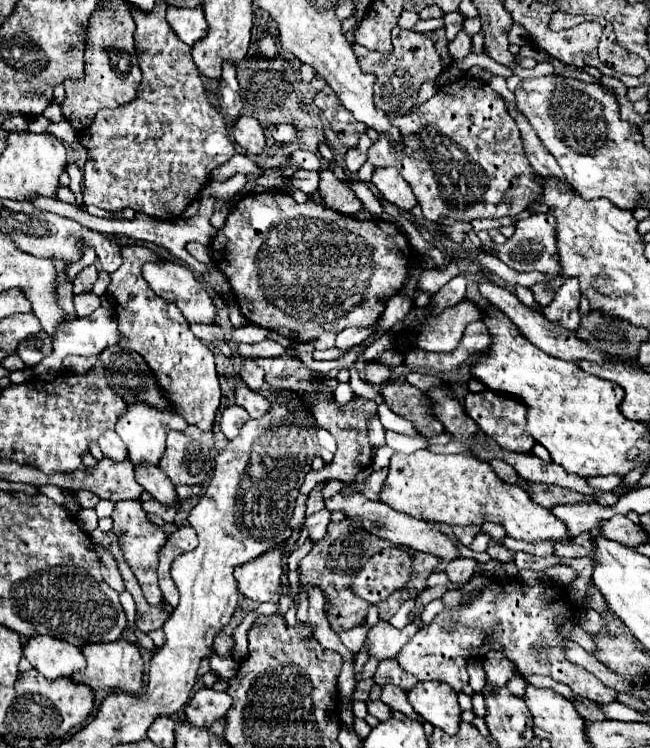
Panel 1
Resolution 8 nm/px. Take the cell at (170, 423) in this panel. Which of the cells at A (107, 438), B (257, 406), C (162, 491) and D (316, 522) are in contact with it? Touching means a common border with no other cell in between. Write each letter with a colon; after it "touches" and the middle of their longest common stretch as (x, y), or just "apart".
A: touches (123, 442)
B: apart
C: touches (146, 464)
D: apart

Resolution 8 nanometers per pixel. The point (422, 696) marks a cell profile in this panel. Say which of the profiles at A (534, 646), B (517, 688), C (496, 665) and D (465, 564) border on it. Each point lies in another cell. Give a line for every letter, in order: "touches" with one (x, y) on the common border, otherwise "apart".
A: touches (440, 681)
B: apart
C: apart
D: apart

